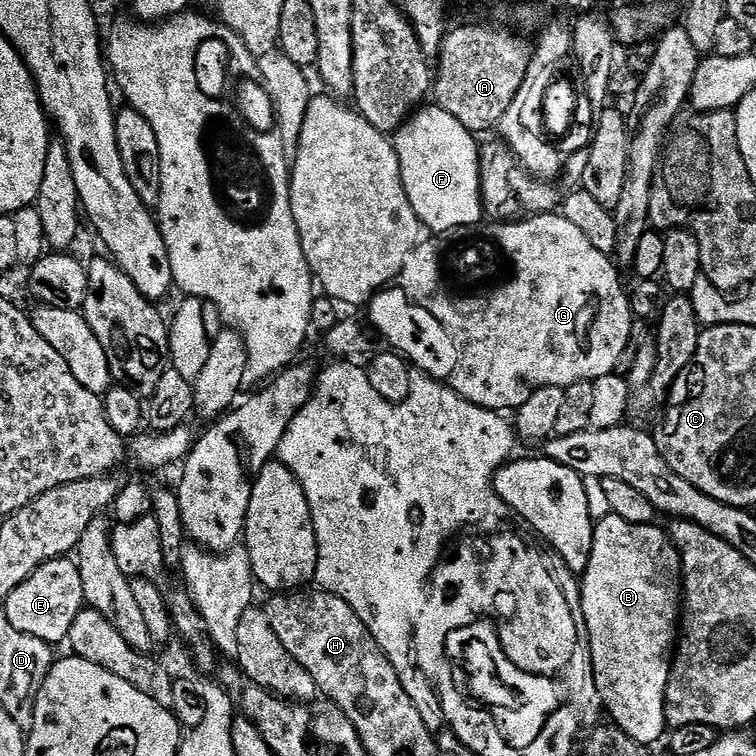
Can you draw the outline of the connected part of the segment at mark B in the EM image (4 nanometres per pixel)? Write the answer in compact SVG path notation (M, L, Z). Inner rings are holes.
M615 514L601 515L594 527L590 562L582 573L584 585L580 588L580 604L578 600L578 612L582 617L582 628L583 631L584 628L588 631L588 652L592 655L592 676L596 679L596 692L600 695L605 710L612 715L611 723L626 734L630 734L630 738L634 738L634 742L642 742L649 746L656 746L660 739L663 741L669 731L666 716L666 692L670 682L670 674L674 667L674 649L677 647L678 633L682 628L682 563L680 551L673 543L671 535L665 529L663 532L662 529L656 527L655 523L635 525L634 522L628 522L625 518L620 518Z

